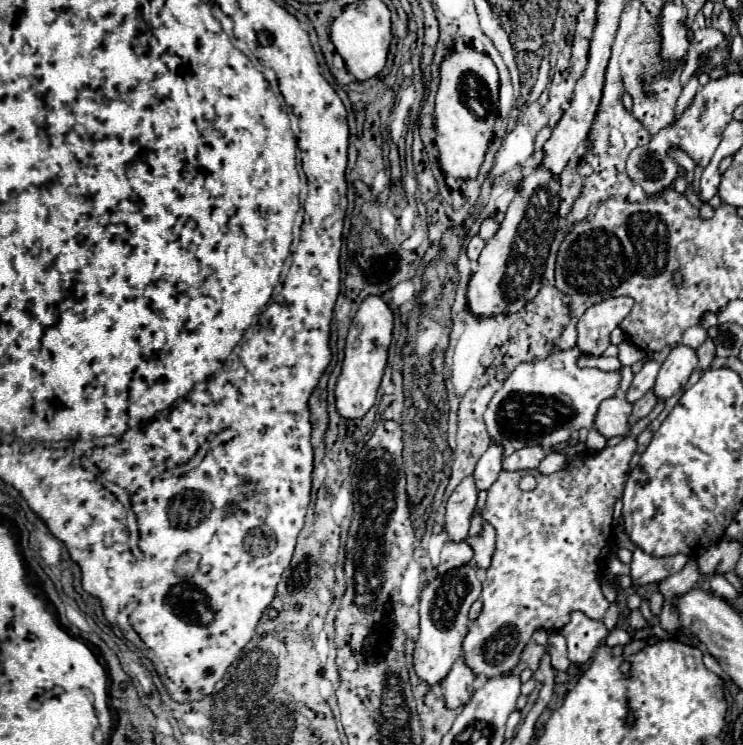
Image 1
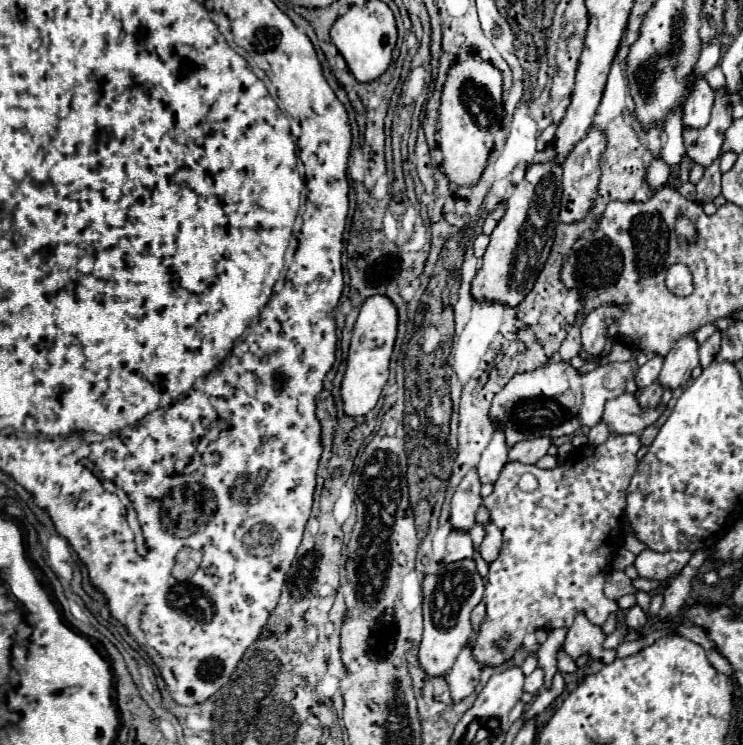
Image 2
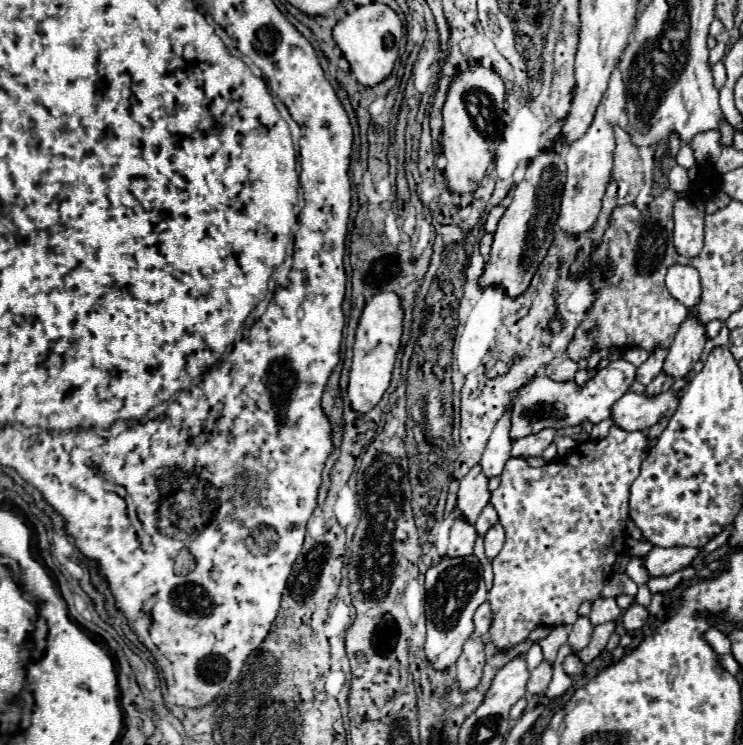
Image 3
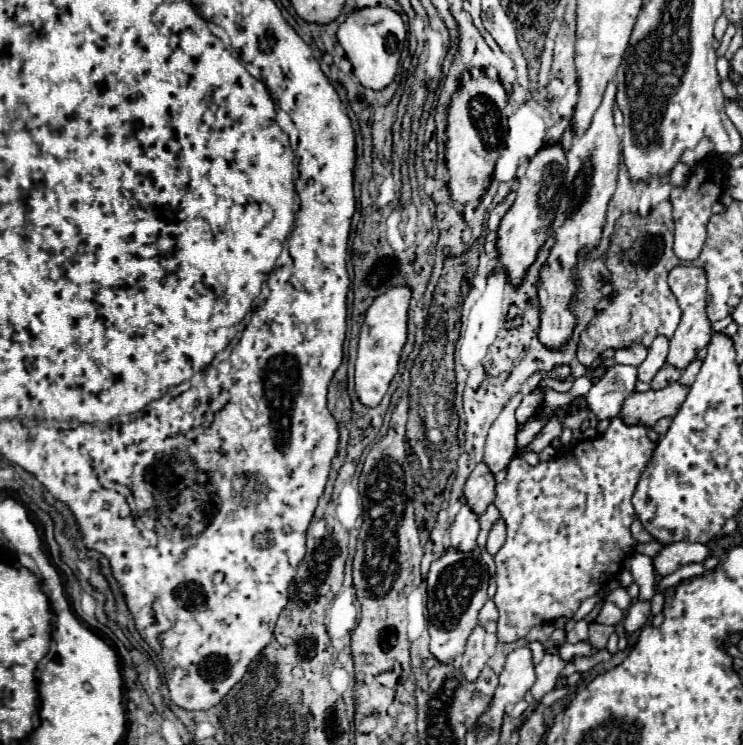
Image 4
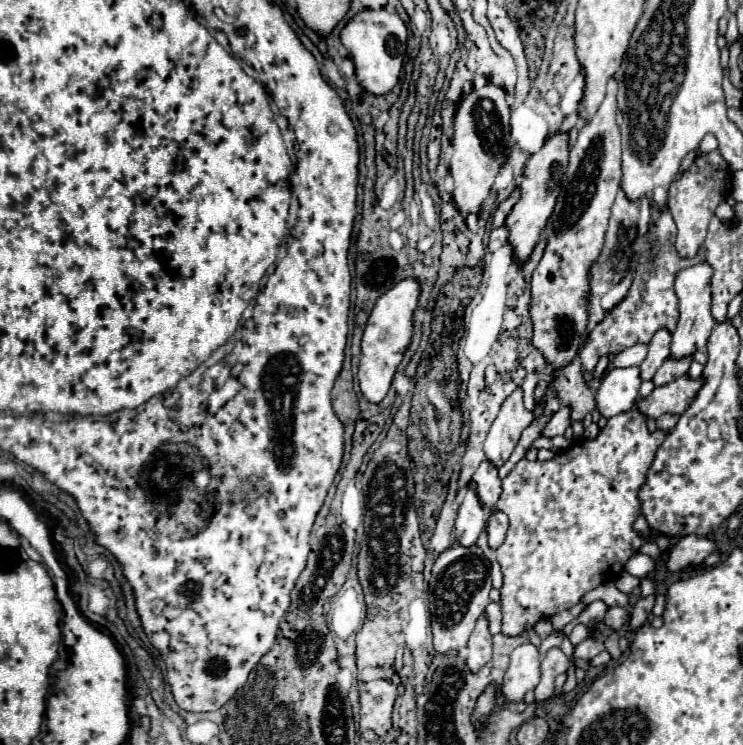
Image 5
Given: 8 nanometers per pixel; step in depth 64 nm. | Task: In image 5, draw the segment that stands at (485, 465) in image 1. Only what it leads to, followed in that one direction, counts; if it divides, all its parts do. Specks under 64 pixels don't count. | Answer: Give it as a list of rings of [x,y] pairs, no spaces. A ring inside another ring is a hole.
[[[518,388],[508,396],[508,400],[502,404],[494,424],[490,426],[488,438],[484,442],[486,458],[500,468],[512,454],[514,446],[520,440],[522,430],[534,420],[534,414],[528,412],[522,404],[522,390]]]

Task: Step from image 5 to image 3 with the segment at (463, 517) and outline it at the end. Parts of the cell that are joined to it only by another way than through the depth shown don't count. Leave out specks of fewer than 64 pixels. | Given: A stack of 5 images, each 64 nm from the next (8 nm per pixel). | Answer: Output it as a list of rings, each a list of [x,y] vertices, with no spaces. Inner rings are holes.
[[[456,518],[450,530],[450,544],[448,544],[448,554],[450,558],[456,556],[470,556],[472,548],[474,548],[474,540],[476,540],[476,528],[472,524],[468,524],[462,518]]]

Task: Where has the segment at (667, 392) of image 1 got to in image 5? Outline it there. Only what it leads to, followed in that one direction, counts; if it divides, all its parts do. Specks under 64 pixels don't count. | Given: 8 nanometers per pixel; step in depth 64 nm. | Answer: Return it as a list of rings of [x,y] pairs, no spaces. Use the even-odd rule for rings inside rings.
[[[698,264],[698,266],[692,266],[692,268],[680,270],[676,274],[674,290],[676,290],[676,296],[680,300],[678,302],[680,304],[680,320],[678,320],[676,330],[672,332],[670,356],[674,360],[692,356],[696,350],[704,348],[706,342],[708,342],[708,336],[710,336],[710,332],[712,332],[712,328],[716,324],[712,320],[712,314],[710,314],[710,302],[712,302],[712,296],[710,296],[710,278],[712,278],[712,268],[708,268],[708,264]]]

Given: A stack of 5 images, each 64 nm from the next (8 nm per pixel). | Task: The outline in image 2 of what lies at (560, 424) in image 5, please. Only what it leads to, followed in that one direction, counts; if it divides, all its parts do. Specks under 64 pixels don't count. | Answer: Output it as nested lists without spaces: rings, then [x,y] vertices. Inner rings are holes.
[[[524,440],[508,450],[508,462],[522,462],[522,464],[536,464],[550,448],[550,440]]]

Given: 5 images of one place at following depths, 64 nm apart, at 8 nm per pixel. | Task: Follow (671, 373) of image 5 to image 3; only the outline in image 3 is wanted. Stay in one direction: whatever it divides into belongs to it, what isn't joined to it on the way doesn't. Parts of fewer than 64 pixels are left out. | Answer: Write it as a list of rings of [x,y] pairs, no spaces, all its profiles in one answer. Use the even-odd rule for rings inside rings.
[[[660,374],[660,376],[656,376],[656,378],[646,386],[644,396],[652,398],[652,396],[658,396],[658,394],[662,394],[662,392],[668,392],[668,390],[670,390],[670,386],[672,386],[672,382],[674,382],[674,378],[672,378],[672,376]]]

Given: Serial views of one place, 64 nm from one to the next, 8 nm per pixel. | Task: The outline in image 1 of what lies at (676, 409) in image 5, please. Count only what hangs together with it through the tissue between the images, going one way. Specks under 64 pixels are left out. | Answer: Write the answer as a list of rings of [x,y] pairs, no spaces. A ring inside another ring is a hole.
[[[612,396],[604,400],[596,412],[594,428],[604,436],[624,436],[630,426],[628,426],[628,416],[632,412],[632,404],[624,400],[624,396]]]

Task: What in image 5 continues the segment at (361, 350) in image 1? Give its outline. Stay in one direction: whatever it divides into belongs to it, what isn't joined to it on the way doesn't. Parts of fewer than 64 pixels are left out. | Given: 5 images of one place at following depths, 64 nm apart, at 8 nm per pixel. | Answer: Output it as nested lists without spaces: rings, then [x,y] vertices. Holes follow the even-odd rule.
[[[406,278],[398,282],[394,288],[390,288],[386,294],[382,294],[366,322],[364,336],[362,336],[362,356],[358,364],[358,382],[364,398],[372,404],[378,404],[388,388],[390,382],[398,370],[398,364],[402,362],[404,350],[410,344],[412,338],[412,314],[418,306],[418,294],[420,294],[420,284],[414,278]]]

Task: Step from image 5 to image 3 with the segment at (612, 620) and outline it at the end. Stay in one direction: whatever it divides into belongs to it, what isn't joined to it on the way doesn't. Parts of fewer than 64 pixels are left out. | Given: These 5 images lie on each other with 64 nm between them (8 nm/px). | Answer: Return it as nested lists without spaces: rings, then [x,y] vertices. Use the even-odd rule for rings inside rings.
[[[612,426],[604,440],[586,440],[574,448],[570,458],[556,458],[542,468],[532,468],[520,458],[510,458],[506,462],[500,486],[490,496],[490,504],[496,508],[498,522],[506,532],[504,548],[492,560],[494,584],[488,590],[488,602],[492,608],[488,636],[498,650],[508,650],[520,644],[538,626],[546,624],[546,628],[552,628],[560,624],[574,624],[582,602],[592,604],[588,618],[594,626],[620,616],[622,610],[618,604],[604,600],[600,596],[602,586],[596,586],[596,582],[604,582],[612,574],[616,558],[626,552],[628,492],[632,480],[640,474],[646,446],[648,440],[644,432],[624,432],[622,428]]]

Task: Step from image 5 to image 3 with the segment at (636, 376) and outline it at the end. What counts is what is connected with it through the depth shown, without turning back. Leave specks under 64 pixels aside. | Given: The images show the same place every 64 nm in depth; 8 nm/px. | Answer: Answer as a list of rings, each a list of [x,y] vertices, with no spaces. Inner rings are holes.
[[[624,358],[612,360],[606,368],[596,370],[594,376],[584,386],[578,386],[574,380],[556,382],[548,376],[532,376],[518,390],[514,390],[510,438],[518,440],[530,434],[538,434],[544,428],[560,430],[566,426],[580,426],[584,422],[598,424],[610,418],[610,406],[628,392],[630,384],[634,382],[636,370],[636,366]]]

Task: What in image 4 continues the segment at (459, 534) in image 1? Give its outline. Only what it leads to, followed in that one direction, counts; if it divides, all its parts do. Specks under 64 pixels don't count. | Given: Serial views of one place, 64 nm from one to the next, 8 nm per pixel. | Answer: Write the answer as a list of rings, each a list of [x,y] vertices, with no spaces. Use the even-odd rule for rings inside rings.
[[[478,464],[472,474],[468,476],[466,484],[464,484],[464,494],[462,500],[464,504],[474,512],[474,514],[484,514],[486,506],[492,504],[496,496],[496,482],[494,482],[494,474],[488,472],[486,464]]]

